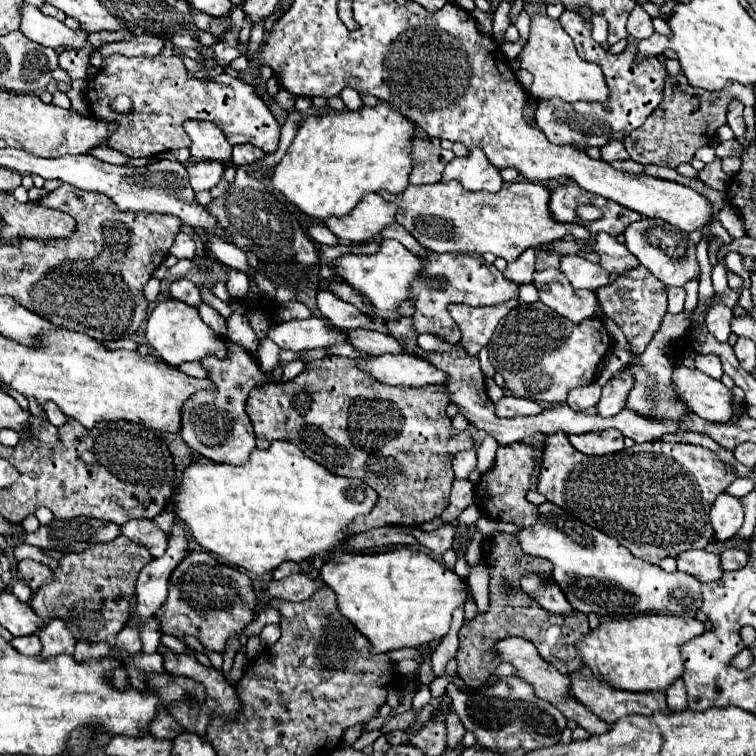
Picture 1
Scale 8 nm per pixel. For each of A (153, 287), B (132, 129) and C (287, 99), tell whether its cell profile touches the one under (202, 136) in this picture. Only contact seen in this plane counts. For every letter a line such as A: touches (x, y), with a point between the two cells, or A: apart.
A: apart
B: touches (204, 120)
C: apart

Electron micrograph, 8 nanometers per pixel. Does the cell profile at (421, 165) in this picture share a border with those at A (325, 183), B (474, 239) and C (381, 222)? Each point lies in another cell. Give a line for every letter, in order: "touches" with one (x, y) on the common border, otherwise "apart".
A: touches (411, 160)
B: touches (424, 184)
C: apart

